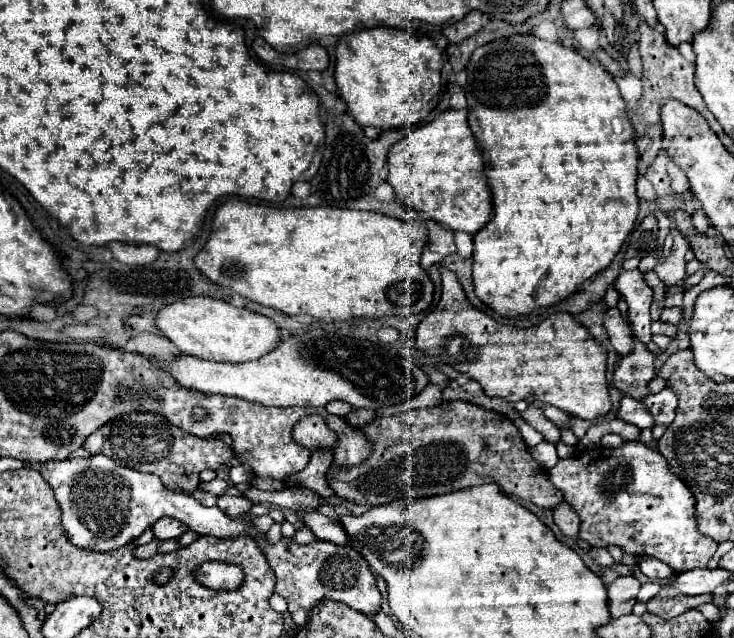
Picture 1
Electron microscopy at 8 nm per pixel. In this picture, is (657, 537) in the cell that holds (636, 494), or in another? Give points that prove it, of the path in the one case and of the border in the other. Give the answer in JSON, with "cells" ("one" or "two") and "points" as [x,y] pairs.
{"cells":"one","points":[[645,513],[656,518]]}

